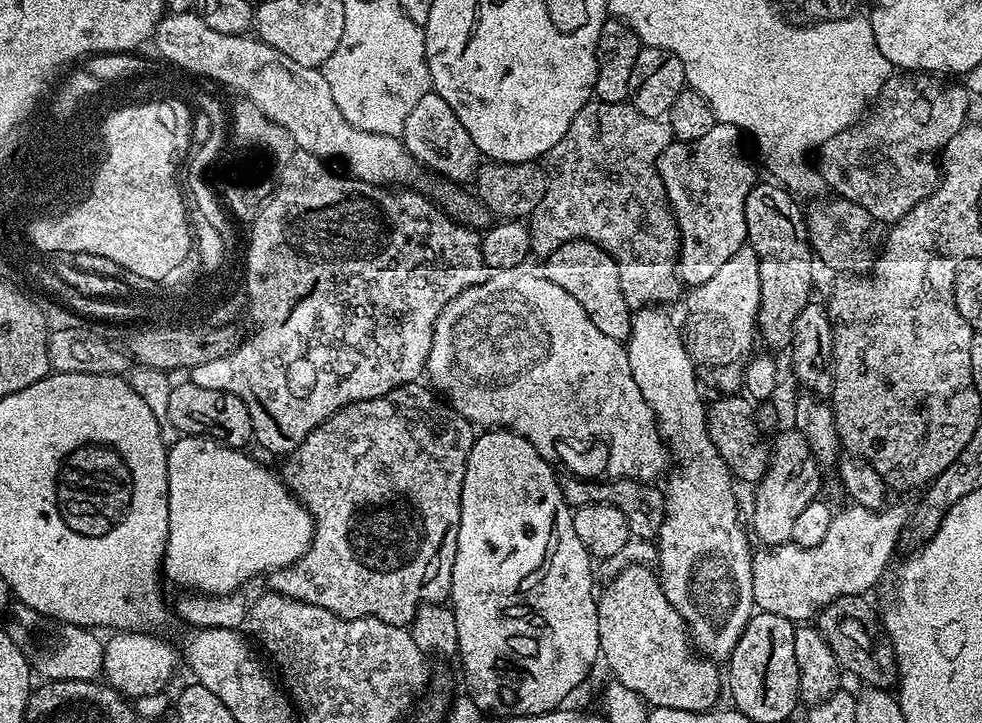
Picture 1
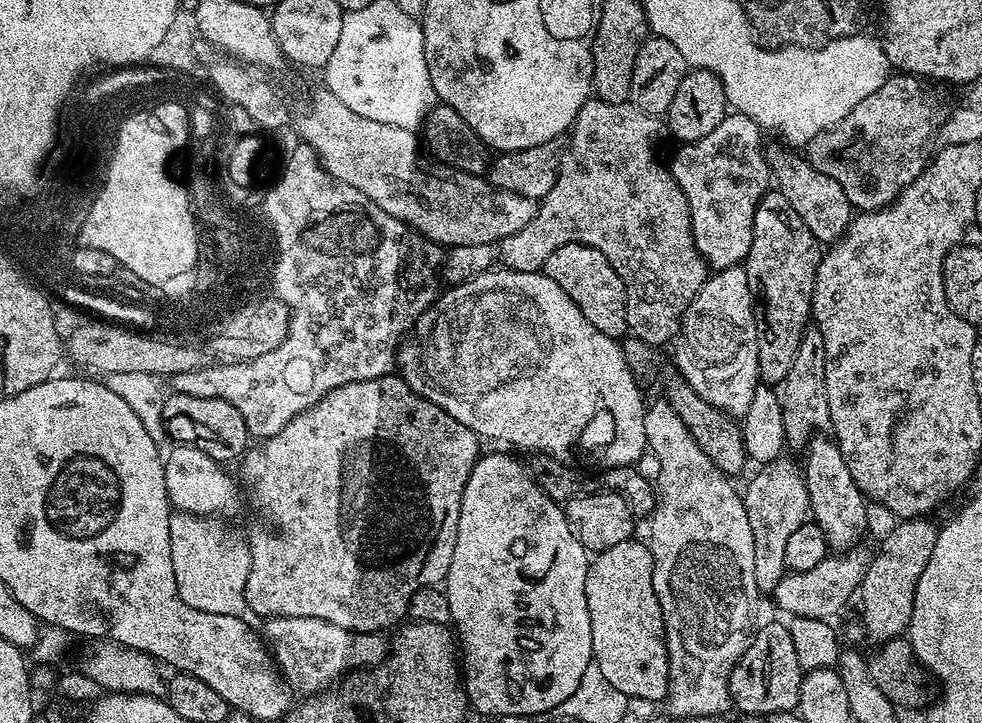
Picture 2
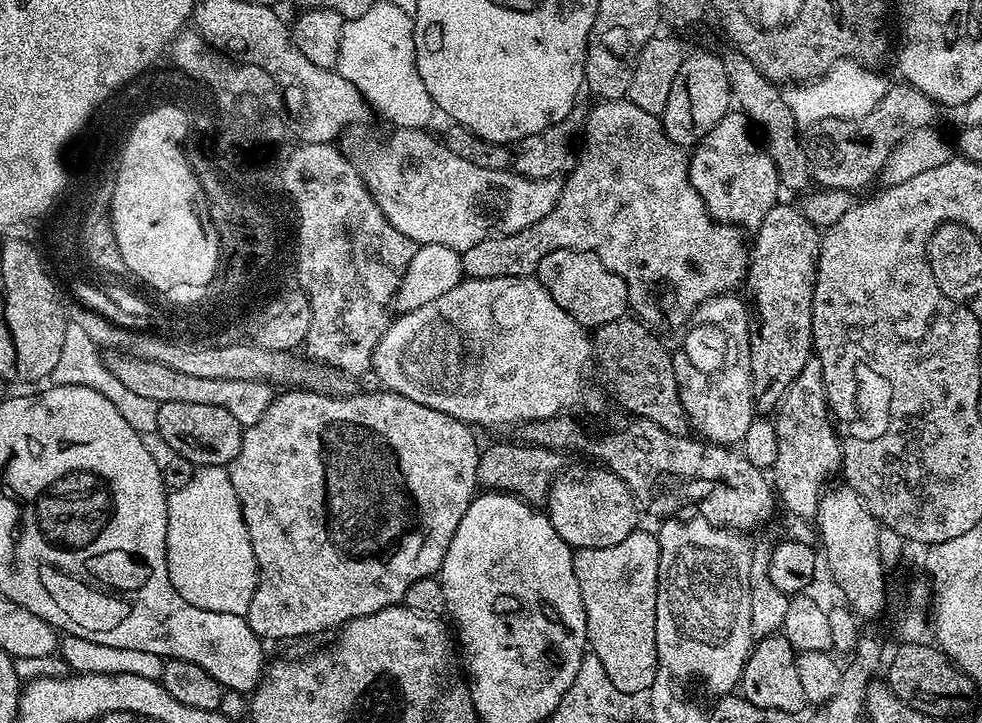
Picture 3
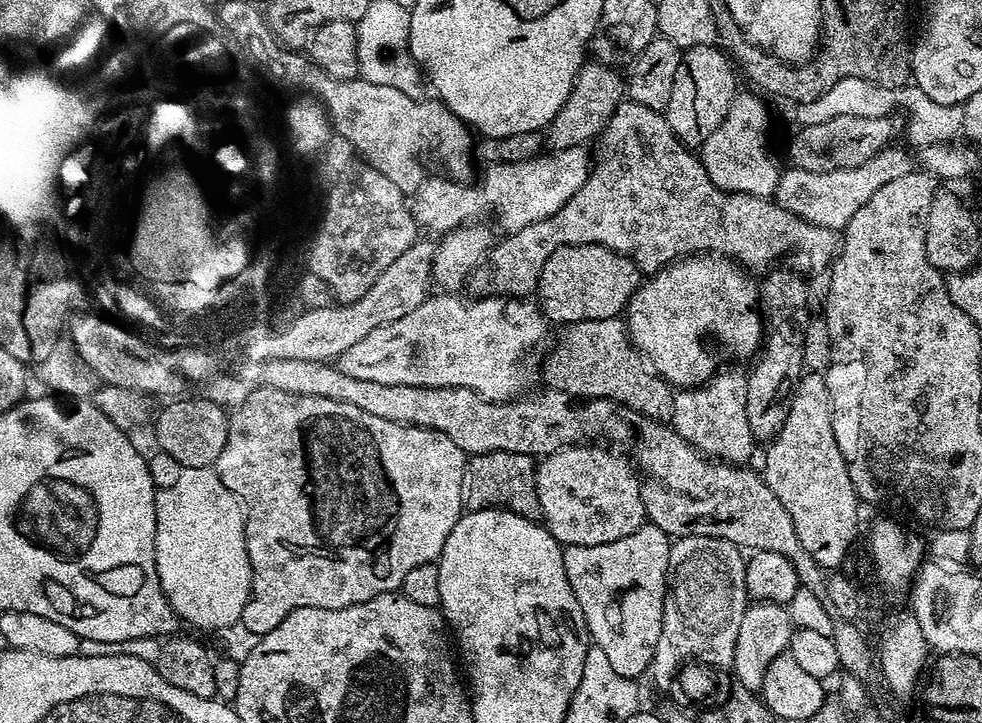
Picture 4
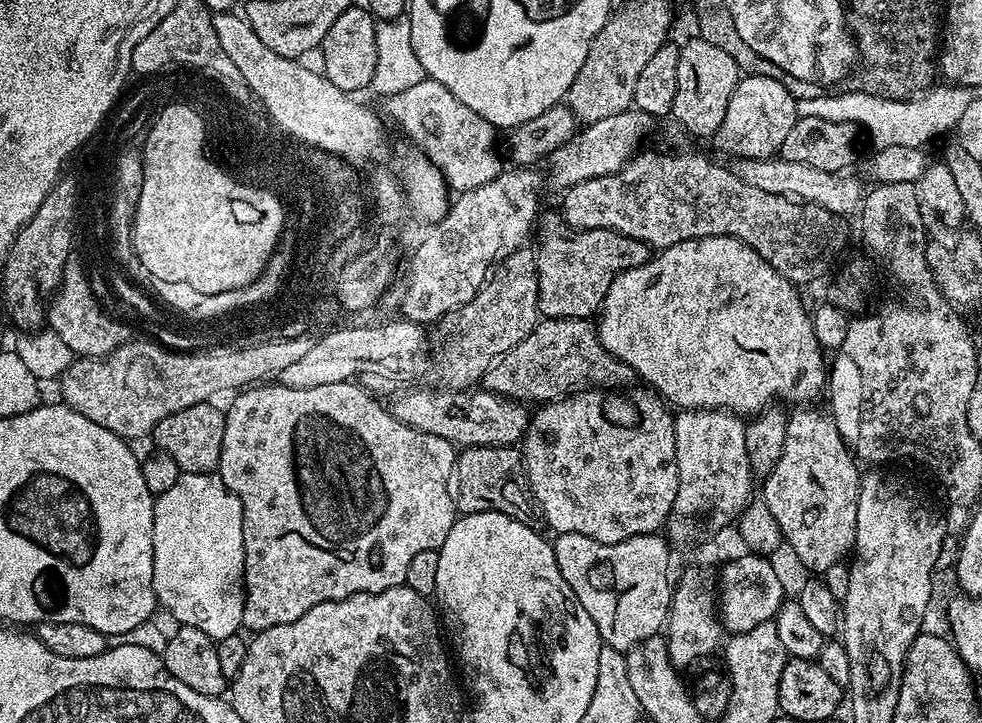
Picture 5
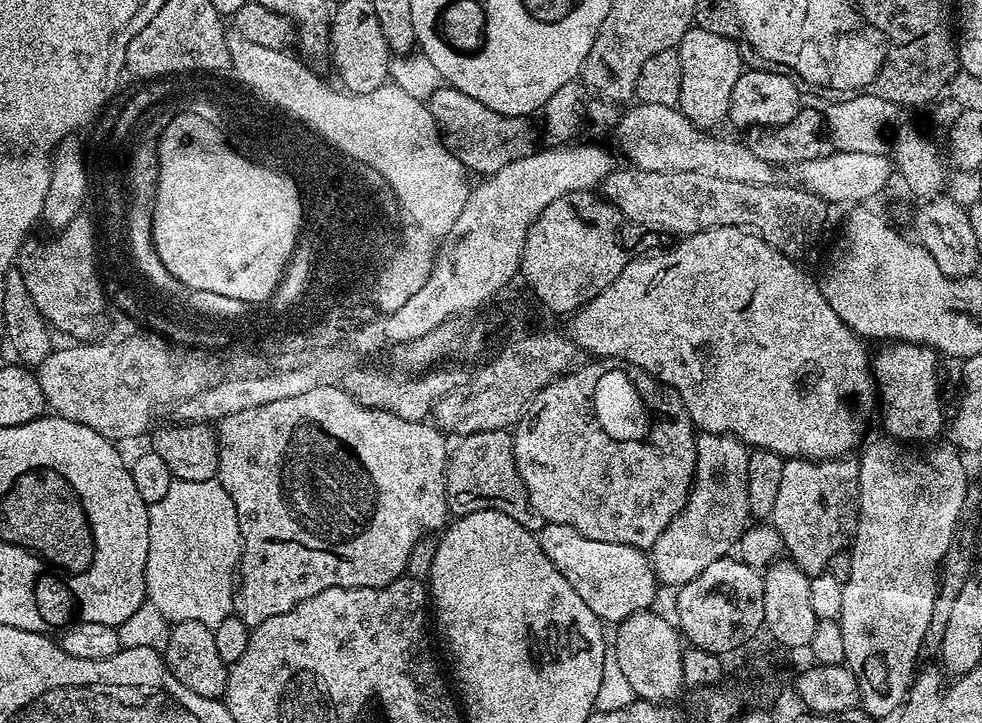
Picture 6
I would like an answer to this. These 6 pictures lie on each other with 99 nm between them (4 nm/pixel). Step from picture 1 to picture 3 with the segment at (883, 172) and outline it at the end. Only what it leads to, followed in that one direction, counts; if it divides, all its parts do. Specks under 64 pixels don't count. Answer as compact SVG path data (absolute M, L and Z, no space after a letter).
M907 82L893 83L888 92L870 110L870 114L857 120L846 118L826 118L817 124L807 125L802 143L812 171L812 180L821 188L838 188L847 192L859 193L859 188L876 184L880 171L886 166L890 154L910 134L919 128L929 127L938 111L937 105L922 90Z

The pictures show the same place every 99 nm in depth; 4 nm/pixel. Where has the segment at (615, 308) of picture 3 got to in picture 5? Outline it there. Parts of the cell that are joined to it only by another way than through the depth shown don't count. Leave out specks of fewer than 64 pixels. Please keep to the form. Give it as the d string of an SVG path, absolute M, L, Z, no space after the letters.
M576 230L572 236L548 236L536 252L538 266L538 306L541 317L549 320L574 318L586 320L601 311L610 282L617 272L624 271L628 256L629 237L604 232L604 240L596 240L592 230Z

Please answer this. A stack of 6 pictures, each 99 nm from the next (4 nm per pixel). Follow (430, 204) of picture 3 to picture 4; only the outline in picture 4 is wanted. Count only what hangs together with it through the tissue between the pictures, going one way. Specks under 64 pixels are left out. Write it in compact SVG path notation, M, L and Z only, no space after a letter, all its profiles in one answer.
M583 147L557 148L526 162L490 164L483 169L484 177L475 182L457 182L444 174L429 175L414 193L417 225L421 229L429 228L435 234L443 234L479 221L488 208L500 219L505 233L522 230L522 226L530 226L530 222L542 222L542 218L558 214L558 210L582 190L590 171L590 160L584 157L584 151Z

